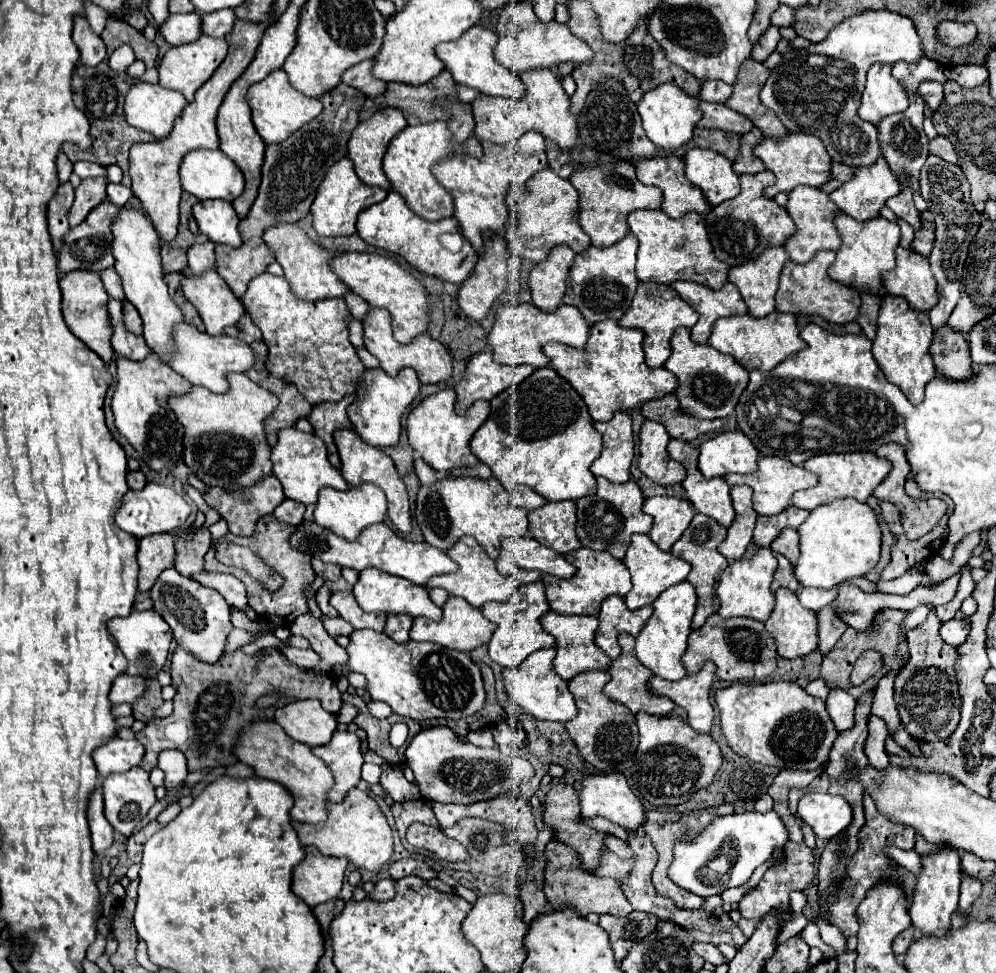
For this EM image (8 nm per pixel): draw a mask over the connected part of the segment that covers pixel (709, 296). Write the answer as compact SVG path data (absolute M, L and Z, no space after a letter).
M676 282L672 286L700 314L700 320L690 330L692 340L696 344L708 344L712 326L718 318L748 312L746 302L742 300L738 288L734 288L734 284L730 284L730 282L720 290L710 290L702 284L696 284L696 282Z

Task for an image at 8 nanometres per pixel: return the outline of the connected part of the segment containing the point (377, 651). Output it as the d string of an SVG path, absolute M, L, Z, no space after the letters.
M354 630L346 648L352 672L366 676L366 690L372 700L382 700L390 708L414 720L452 718L460 720L476 714L484 706L484 684L480 668L472 662L470 654L444 648L432 642L396 644L386 634L374 630Z

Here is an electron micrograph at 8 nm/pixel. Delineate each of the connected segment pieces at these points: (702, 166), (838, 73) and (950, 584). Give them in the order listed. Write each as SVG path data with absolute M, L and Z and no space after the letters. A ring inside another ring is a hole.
M690 148L684 154L686 178L696 184L712 206L738 196L740 178L732 170L732 162L720 152L708 148Z
M890 10L864 12L838 24L826 40L812 44L810 48L786 52L780 68L772 70L766 86L762 88L760 100L776 112L790 132L818 136L834 162L850 168L872 166L884 156L884 152L880 146L878 126L864 122L858 116L866 72L877 62L893 65L904 60L908 64L918 64L924 56L922 40L910 18Z
M954 574L954 576L950 576L946 582L942 582L940 586L936 586L934 590L930 590L930 588L924 586L924 584L920 584L916 590L912 590L912 592L906 595L878 594L878 592L866 594L866 592L862 592L862 590L856 588L856 586L844 584L844 586L840 588L840 594L838 594L836 600L832 602L832 606L834 606L834 610L838 612L838 616L842 616L842 620L846 620L846 624L850 624L850 626L852 626L854 630L858 630L858 632L866 632L866 630L872 626L872 620L874 620L876 612L882 610L882 608L910 611L914 606L918 606L918 604L922 604L922 602L930 602L930 604L934 604L934 606L948 604L948 602L954 598L954 594L956 594L958 580L960 580L960 574Z

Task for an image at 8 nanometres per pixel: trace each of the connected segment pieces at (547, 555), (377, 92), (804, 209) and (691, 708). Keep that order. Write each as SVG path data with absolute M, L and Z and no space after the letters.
M530 536L502 540L502 554L496 560L500 570L502 570L502 556L512 558L520 568L542 570L544 574L552 574L558 578L572 578L576 574L576 568L568 564L564 556L556 554L552 548L542 546L538 540Z
M364 60L364 62L356 64L354 68L350 68L342 76L342 82L362 90L370 98L382 96L382 92L386 92L386 82L384 80L376 80L376 76L372 74L372 66L374 66L374 60Z
M800 186L794 188L788 194L788 204L786 210L790 214L790 218L794 220L798 232L794 236L790 236L784 244L788 256L792 262L798 264L806 264L812 260L814 254L818 254L820 250L832 250L838 252L838 248L842 246L842 238L838 236L838 228L834 224L836 216L838 216L838 206L828 198L828 194L824 194L820 188L810 188L810 186Z
M706 662L698 674L688 674L678 682L668 682L664 678L652 676L648 688L658 694L670 698L676 706L682 706L688 714L688 722L696 732L710 734L714 708L710 704L710 690L716 678L716 668L712 662Z

